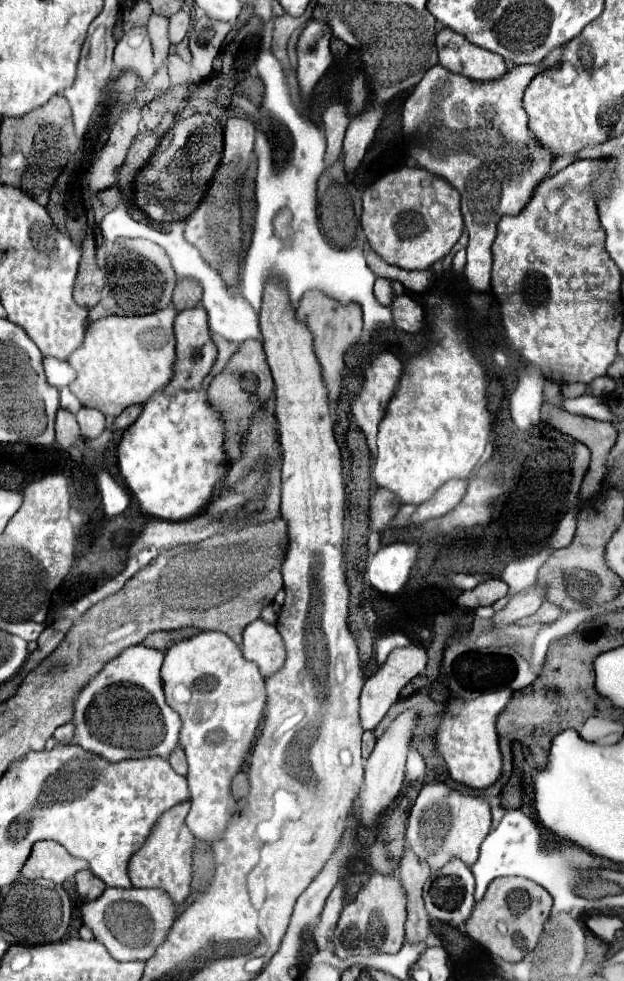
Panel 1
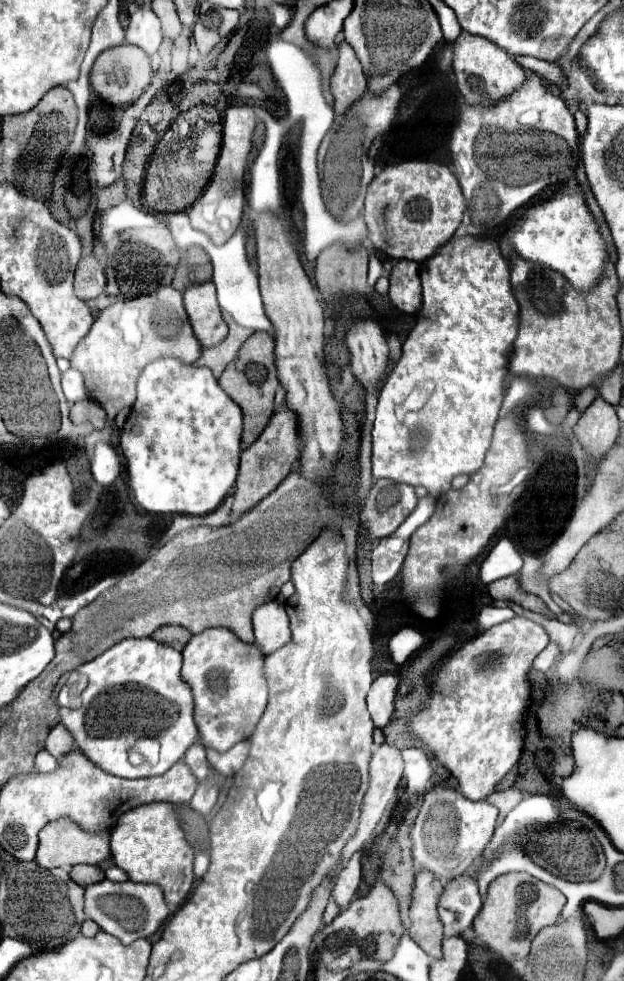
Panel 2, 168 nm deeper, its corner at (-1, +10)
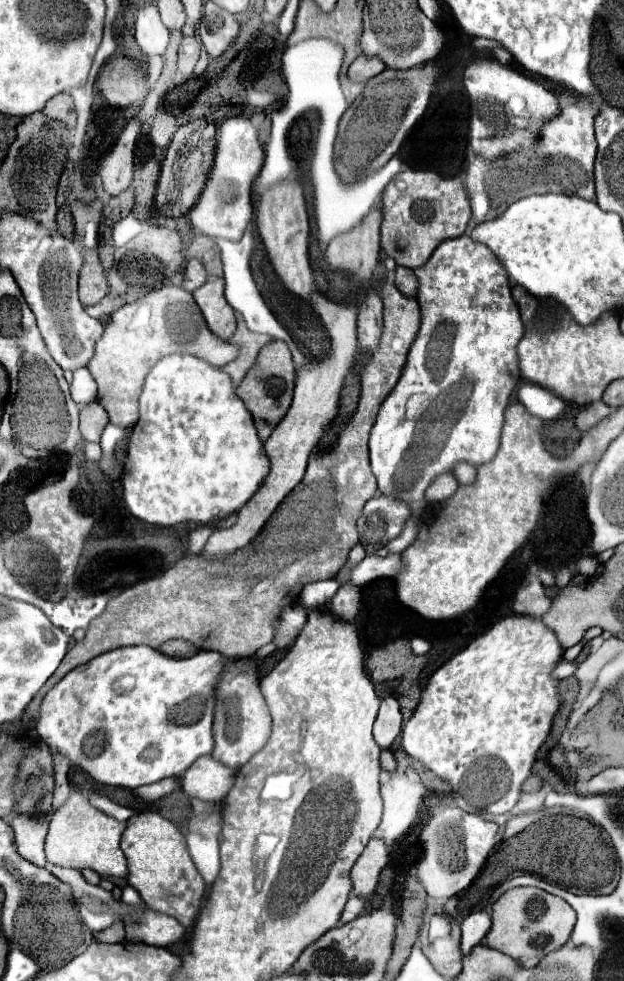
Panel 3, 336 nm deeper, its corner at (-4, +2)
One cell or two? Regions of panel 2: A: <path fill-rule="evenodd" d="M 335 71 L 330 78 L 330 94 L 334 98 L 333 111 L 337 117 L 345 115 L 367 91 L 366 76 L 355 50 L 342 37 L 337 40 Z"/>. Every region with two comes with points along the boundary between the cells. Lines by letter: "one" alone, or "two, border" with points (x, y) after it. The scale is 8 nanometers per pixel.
A: one

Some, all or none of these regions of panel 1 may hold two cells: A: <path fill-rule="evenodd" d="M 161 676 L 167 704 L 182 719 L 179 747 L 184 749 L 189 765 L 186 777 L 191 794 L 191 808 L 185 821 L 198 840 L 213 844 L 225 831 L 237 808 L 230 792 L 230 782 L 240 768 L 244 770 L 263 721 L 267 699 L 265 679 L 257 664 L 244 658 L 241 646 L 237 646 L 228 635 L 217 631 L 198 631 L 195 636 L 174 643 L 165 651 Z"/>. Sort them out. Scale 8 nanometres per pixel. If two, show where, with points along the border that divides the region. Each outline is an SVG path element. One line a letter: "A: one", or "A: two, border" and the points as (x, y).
A: one

